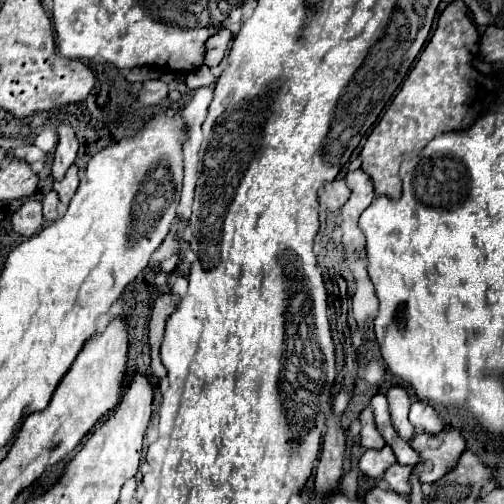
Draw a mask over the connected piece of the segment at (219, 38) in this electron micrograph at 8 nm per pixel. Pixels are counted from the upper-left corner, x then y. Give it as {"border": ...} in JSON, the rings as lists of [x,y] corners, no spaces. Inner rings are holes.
{"border":[[[220,29],[216,35],[212,35],[206,41],[206,59],[204,59],[204,65],[216,67],[224,59],[230,37],[232,37],[232,33],[228,29]]]}

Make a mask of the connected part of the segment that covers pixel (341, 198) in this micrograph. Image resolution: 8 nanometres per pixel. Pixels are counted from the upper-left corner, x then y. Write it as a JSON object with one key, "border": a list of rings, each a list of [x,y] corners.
{"border":[[[336,179],[336,181],[328,183],[328,185],[324,187],[324,191],[320,193],[320,197],[318,197],[320,207],[322,207],[324,211],[338,211],[338,209],[342,209],[342,205],[348,201],[350,193],[352,193],[352,191],[350,191],[350,187],[346,185],[346,181],[344,181],[344,179]]]}

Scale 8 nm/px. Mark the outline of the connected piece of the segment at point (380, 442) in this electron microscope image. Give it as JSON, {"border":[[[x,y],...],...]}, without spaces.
{"border":[[[366,407],[362,411],[362,433],[360,433],[360,443],[364,445],[364,449],[382,449],[386,445],[386,441],[382,439],[382,435],[378,433],[376,425],[374,425],[374,413],[370,407]]]}

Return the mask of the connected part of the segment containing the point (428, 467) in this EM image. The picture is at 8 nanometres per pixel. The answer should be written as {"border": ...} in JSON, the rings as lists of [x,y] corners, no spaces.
{"border":[[[448,429],[434,435],[416,435],[410,443],[418,455],[420,463],[414,467],[414,473],[420,475],[422,483],[434,483],[446,471],[454,469],[454,463],[458,463],[458,455],[466,449],[466,439],[460,429]]]}

